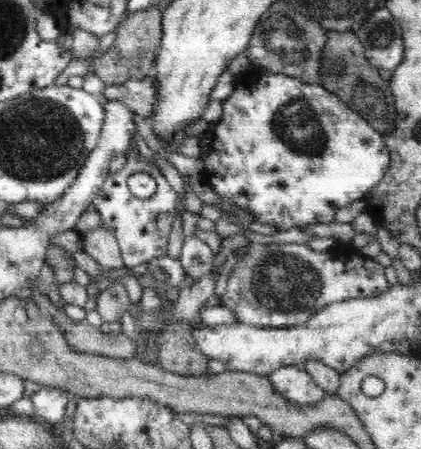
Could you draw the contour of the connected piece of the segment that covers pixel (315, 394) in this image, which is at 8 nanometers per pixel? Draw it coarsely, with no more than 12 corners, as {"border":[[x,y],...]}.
{"border":[[297,366],[268,378],[278,394],[300,406],[326,398],[324,388]]}

